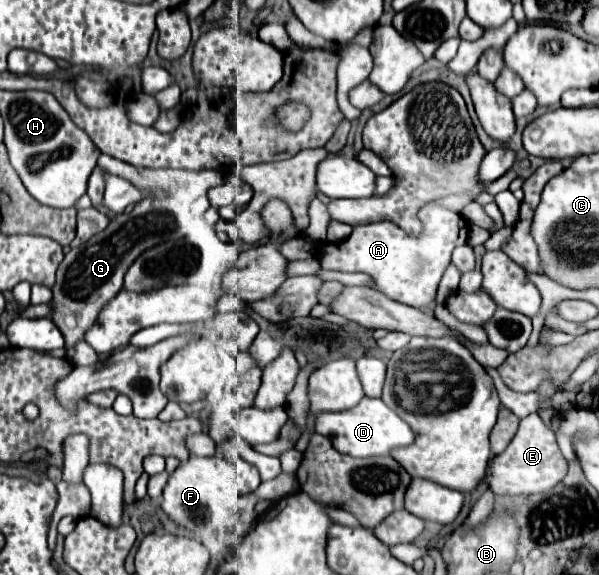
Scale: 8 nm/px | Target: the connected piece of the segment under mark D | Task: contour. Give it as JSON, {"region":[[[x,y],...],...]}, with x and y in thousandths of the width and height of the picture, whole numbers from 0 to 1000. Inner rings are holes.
{"region":[[[604,692],[601,703],[591,706],[588,713],[534,720],[534,727],[528,727],[528,751],[551,762],[551,769],[571,790],[594,797],[648,793],[651,783],[691,769],[691,751],[684,748],[684,741],[658,713],[651,713],[634,692]]]}

